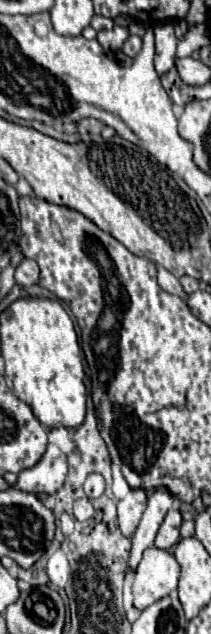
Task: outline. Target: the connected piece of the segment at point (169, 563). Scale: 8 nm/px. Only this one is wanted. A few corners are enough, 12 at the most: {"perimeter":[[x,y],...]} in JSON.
{"perimeter":[[143,552],[133,580],[133,606],[145,610],[177,590],[171,552]]}

